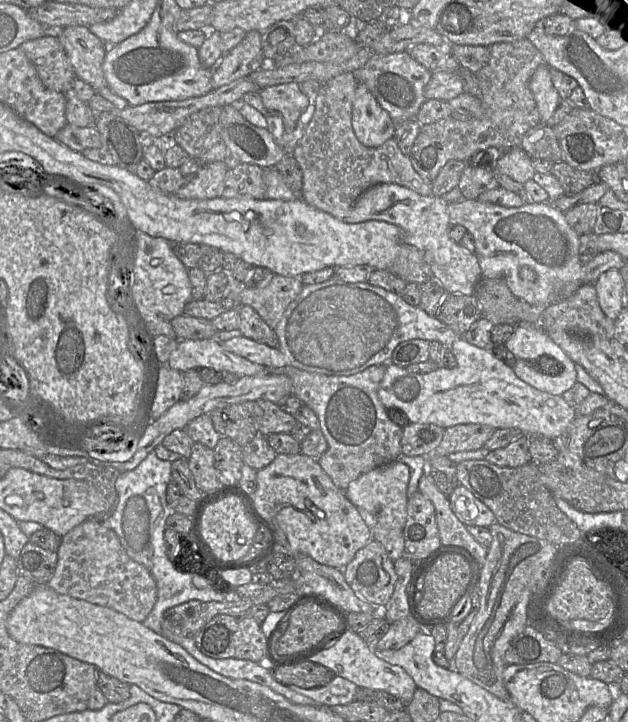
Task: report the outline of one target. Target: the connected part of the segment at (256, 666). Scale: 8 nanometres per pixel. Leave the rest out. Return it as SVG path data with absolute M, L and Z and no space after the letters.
M194 636L177 637L172 640L183 647L192 657L211 670L229 678L246 679L269 687L283 695L289 701L301 705L320 705L313 699L282 685L273 677L273 671L263 663L247 659L225 658L216 659L204 655L196 646Z

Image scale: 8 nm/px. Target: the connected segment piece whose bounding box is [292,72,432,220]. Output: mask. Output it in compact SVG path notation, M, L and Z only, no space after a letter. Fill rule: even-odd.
M352 72L342 73L325 83L318 94L315 111L292 155L303 173L301 197L309 205L343 220L356 200L368 188L394 183L420 195L432 195L428 184L414 169L410 157L399 149L394 138L376 148L361 144L352 127L352 106L357 80Z

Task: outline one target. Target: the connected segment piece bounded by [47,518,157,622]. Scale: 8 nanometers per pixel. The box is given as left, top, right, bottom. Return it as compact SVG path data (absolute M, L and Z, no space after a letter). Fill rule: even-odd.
M89 518L62 537L57 566L48 586L62 595L116 610L143 622L157 601L157 585L143 565L132 560L117 534L98 518Z

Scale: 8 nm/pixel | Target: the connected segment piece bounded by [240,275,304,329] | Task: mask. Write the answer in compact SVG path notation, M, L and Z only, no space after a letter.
M274 275L263 287L243 288L240 297L243 305L251 306L272 329L275 329L286 308L303 287L299 277Z

